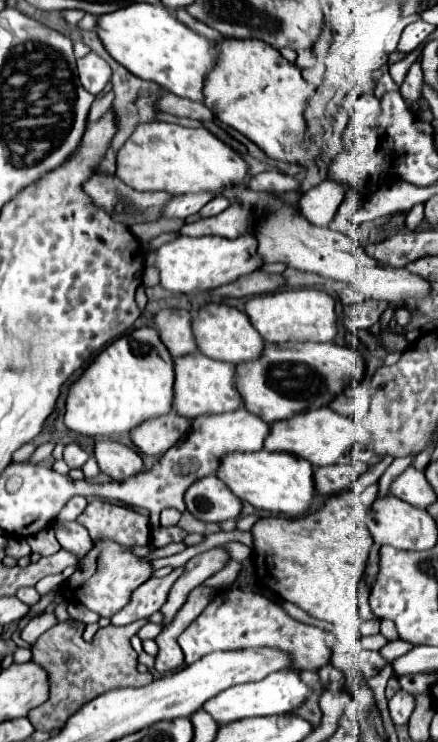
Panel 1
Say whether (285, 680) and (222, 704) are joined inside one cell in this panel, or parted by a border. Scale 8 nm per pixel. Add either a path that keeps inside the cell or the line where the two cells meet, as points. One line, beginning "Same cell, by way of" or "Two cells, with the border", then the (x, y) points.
Same cell, by way of (240, 705)

